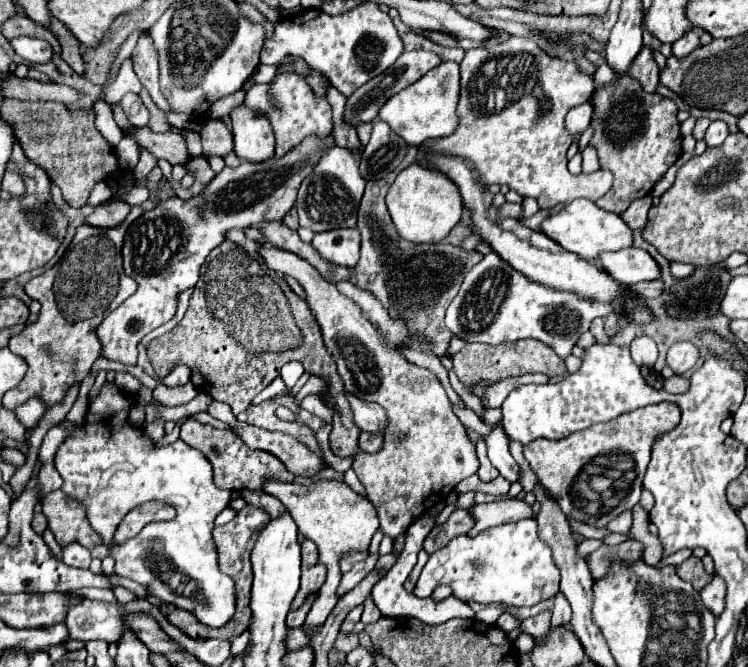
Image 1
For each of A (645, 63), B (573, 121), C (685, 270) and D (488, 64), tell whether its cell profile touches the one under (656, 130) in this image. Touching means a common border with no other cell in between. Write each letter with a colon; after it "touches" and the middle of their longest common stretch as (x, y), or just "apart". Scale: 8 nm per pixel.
A: touches (640, 83)
B: touches (591, 113)
C: apart
D: touches (612, 182)

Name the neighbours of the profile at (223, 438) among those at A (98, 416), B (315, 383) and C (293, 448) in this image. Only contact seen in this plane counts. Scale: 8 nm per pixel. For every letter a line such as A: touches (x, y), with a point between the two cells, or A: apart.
A: touches (209, 462)
B: apart
C: touches (263, 450)

